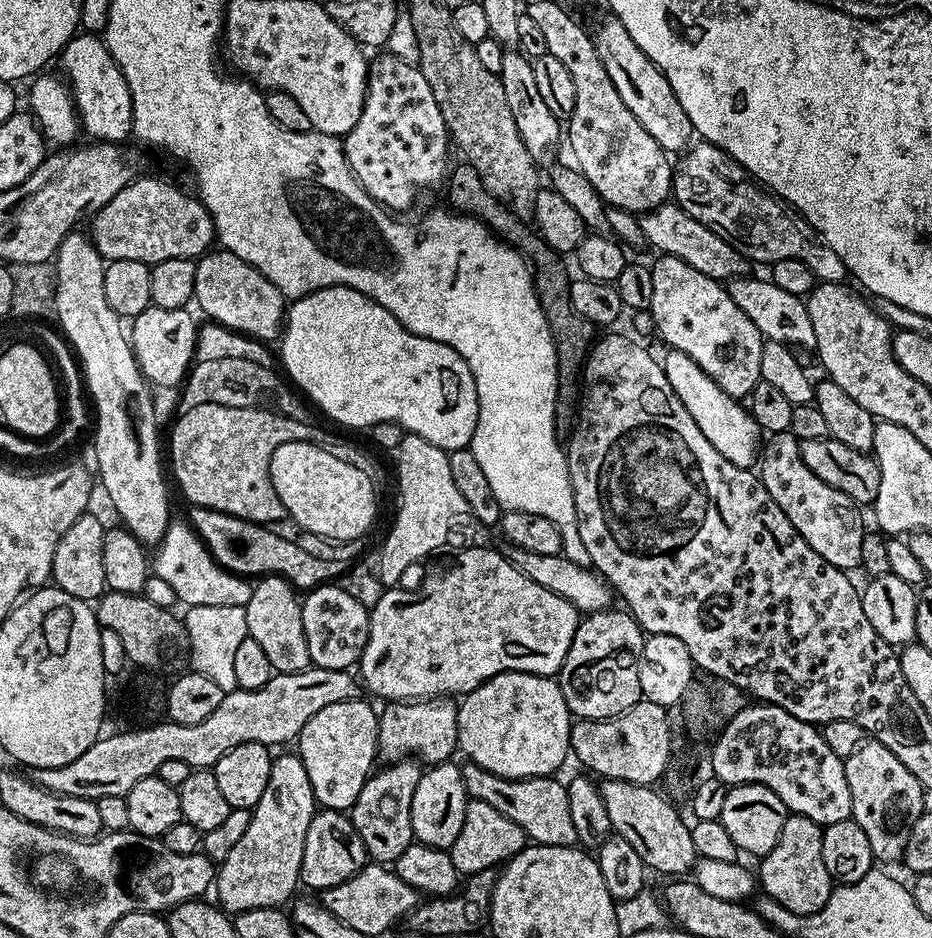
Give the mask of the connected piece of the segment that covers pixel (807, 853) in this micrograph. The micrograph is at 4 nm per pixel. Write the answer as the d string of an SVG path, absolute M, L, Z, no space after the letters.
M789 815L774 850L767 852L759 864L758 884L763 895L786 906L786 910L794 910L794 914L814 914L826 906L834 882L826 870L826 862L822 862L821 825L810 818Z

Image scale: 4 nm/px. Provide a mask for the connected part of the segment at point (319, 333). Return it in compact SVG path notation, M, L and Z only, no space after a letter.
M335 284L332 288L323 288L305 296L295 297L287 305L286 319L283 321L282 335L279 340L280 352L278 348L278 356L279 359L280 356L284 359L285 369L283 368L283 371L286 373L287 379L317 409L320 407L330 419L337 420L338 423L345 424L348 428L363 428L363 430L370 429L376 423L398 423L405 433L426 438L426 442L434 442L434 446L438 446L446 453L471 445L474 426L478 426L478 390L474 386L470 366L466 366L464 359L450 346L446 346L442 342L434 342L430 338L422 338L418 334L406 330L402 326L402 322L398 322L398 318L394 318L394 314L390 314L390 310L386 310L380 304L375 304L369 296L364 296L358 290L346 288L342 284Z

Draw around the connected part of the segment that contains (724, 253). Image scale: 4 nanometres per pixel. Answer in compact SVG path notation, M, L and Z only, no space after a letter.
M675 202L659 204L654 210L643 213L639 222L647 243L656 247L657 253L682 258L682 262L694 266L694 270L721 282L731 282L749 275L750 262L741 252L736 252L730 242L718 238L714 230L690 218L690 214L686 214L686 210L682 210Z

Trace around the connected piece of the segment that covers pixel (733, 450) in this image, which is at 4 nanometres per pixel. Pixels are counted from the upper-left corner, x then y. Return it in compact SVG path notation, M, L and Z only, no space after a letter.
M668 350L665 351L665 353L665 356L662 356L662 363L664 365L664 373L666 374L666 378L670 382L672 392L674 394L678 394L678 398L682 402L682 406L686 406L686 410L690 410L690 418L694 418L694 422L698 422L698 430L702 430L702 434L706 434L706 438L710 442L710 446L714 446L714 450L718 450L718 454L722 454L722 458L726 458L730 462L734 462L734 466L738 466L739 468L751 469L753 465L757 463L758 453L762 447L762 433L758 425L754 422L751 412L748 411L747 407L745 407L745 405L741 403L737 397L727 396L727 394L722 391L722 389L716 385L716 383L713 382L713 380L711 380L699 366L696 365L694 358L690 358L686 354L682 354L681 352L675 350Z

